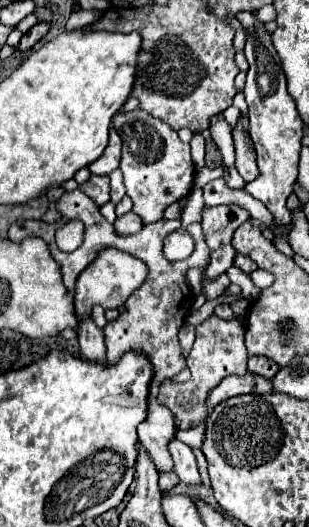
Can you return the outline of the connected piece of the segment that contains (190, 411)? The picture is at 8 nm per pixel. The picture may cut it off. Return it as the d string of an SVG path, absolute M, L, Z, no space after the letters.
M215 315L208 318L206 324L196 326L194 346L188 354L188 368L192 372L190 380L172 382L172 378L170 378L160 384L158 402L174 412L174 416L178 420L178 428L194 428L206 418L206 414L208 414L208 410L204 408L206 396L216 384L220 384L222 378L230 376L230 374L238 374L238 376L248 374L248 368L246 368L248 350L246 350L244 342L245 330L240 321L239 327L234 326L236 324L231 324L230 321L222 320Z

